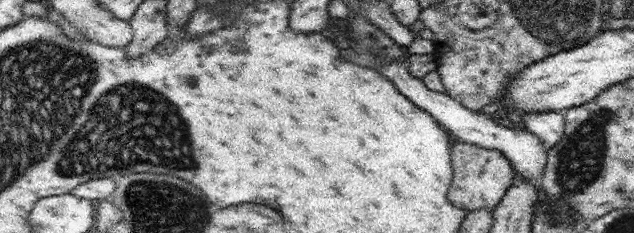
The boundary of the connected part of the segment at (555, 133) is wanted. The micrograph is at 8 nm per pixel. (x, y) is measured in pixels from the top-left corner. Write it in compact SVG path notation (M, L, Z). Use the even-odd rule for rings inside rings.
M549 111L544 113L524 112L521 113L521 121L525 129L535 133L544 144L544 149L553 148L560 142L564 133L564 113Z

